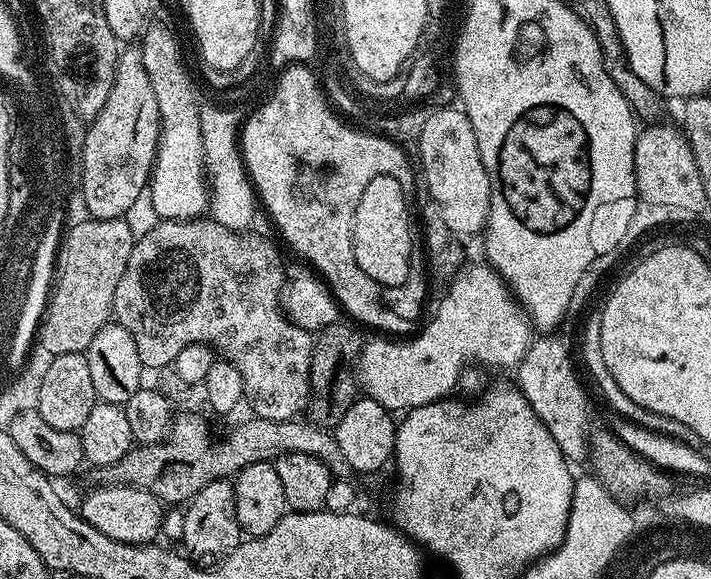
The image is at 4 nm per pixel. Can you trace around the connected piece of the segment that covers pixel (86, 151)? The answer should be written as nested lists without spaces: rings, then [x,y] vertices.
[[[128,46],[125,47],[119,56],[119,60],[116,63],[114,82],[111,83],[110,95],[106,98],[106,105],[102,106],[102,110],[93,120],[89,123],[89,126],[85,129],[84,142],[80,155],[80,163],[82,162],[82,168],[80,170],[80,188],[78,184],[78,190],[82,192],[82,200],[88,210],[87,215],[91,219],[95,220],[117,220],[121,219],[125,213],[128,212],[130,206],[137,201],[139,196],[143,195],[147,183],[151,177],[152,164],[156,158],[156,148],[159,144],[160,136],[160,115],[158,114],[158,104],[155,101],[154,90],[150,87],[150,80],[146,75],[144,65],[142,65],[141,52],[139,47]]]

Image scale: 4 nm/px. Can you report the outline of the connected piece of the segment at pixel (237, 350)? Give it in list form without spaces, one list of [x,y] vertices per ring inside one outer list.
[[[197,218],[194,220],[160,220],[150,230],[150,234],[139,237],[133,243],[130,262],[126,266],[126,274],[122,274],[122,282],[118,282],[118,290],[114,290],[114,302],[112,310],[115,323],[126,326],[134,338],[134,346],[138,346],[138,358],[144,363],[145,369],[166,369],[171,365],[178,354],[192,343],[202,343],[211,346],[223,359],[228,360],[238,368],[238,374],[242,374],[244,383],[244,398],[257,417],[262,420],[294,420],[301,415],[300,412],[309,407],[310,393],[312,390],[312,341],[313,333],[302,330],[288,321],[284,309],[280,306],[280,291],[284,289],[286,273],[280,265],[280,256],[276,248],[268,240],[258,240],[256,237],[248,237],[244,232],[235,232],[226,226],[222,226],[217,220],[211,218]]]

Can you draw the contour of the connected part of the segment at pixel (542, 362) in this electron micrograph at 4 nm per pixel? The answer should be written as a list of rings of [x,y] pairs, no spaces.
[[[554,334],[537,339],[528,348],[523,360],[516,367],[516,386],[530,402],[531,408],[562,450],[569,463],[585,462],[590,456],[590,442],[586,436],[588,428],[588,398],[574,370],[567,344]]]

